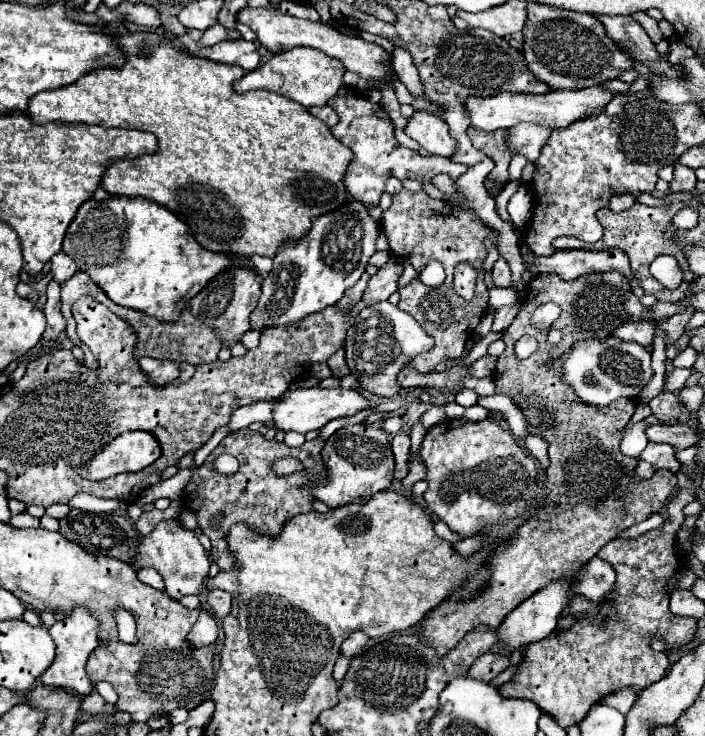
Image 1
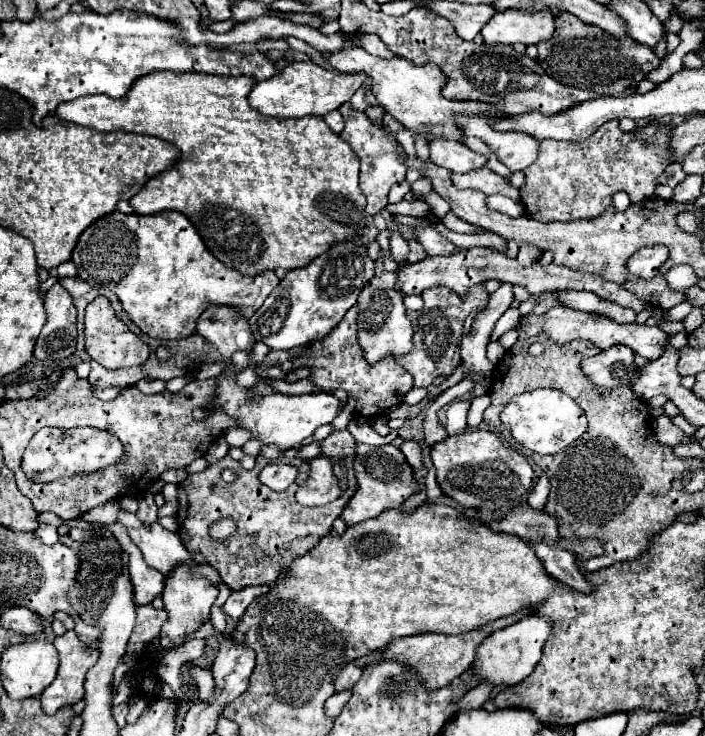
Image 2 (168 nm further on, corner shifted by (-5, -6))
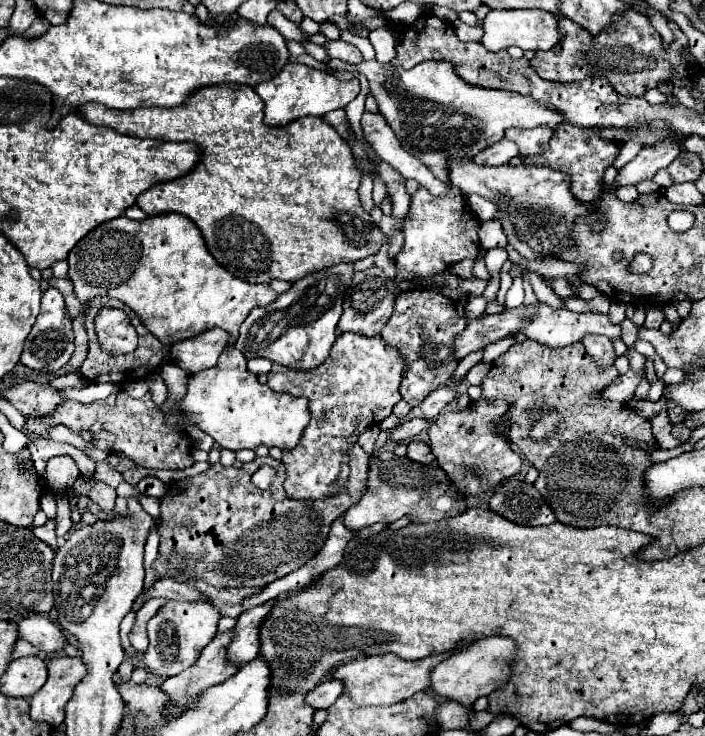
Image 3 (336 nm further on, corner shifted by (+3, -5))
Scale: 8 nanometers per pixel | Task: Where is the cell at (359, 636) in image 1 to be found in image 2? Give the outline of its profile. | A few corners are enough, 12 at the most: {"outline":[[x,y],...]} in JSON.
{"outline":[[345,665],[335,679],[335,693],[353,689],[363,669]]}

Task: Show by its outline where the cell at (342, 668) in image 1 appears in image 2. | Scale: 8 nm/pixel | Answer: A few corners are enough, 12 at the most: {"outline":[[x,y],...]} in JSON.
{"outline":[[351,691],[333,695],[325,703],[325,713],[331,719],[339,717]]}

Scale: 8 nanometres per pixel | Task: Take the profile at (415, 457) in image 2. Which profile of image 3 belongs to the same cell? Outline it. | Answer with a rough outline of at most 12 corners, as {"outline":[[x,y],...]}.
{"outline":[[419,440],[407,444],[413,462],[433,462],[431,448]]}

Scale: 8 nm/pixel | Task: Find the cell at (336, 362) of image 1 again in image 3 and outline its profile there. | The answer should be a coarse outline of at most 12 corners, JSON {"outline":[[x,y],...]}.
{"outline":[[339,332],[329,358],[269,370],[309,398],[299,444],[283,450],[285,492],[339,492],[343,452],[401,400],[401,358]]}

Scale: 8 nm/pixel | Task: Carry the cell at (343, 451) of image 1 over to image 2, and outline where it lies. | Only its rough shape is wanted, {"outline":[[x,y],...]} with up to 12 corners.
{"outline":[[357,445],[359,489],[347,525],[397,509],[417,491],[395,445]]}

